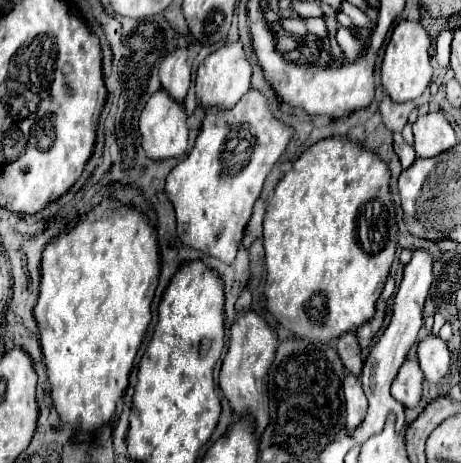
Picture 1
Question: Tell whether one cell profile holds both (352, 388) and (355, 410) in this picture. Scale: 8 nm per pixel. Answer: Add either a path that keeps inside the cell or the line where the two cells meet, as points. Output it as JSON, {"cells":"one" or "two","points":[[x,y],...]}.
{"cells":"one","points":[[355,399]]}

